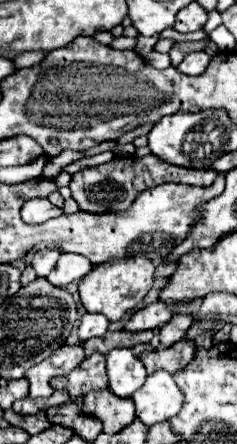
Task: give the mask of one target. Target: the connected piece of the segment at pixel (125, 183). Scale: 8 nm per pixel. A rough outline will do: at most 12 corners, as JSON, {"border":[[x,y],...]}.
{"border":[[116,156],[82,168],[70,190],[80,210],[130,208],[158,182],[210,186],[214,170],[156,156]]}

